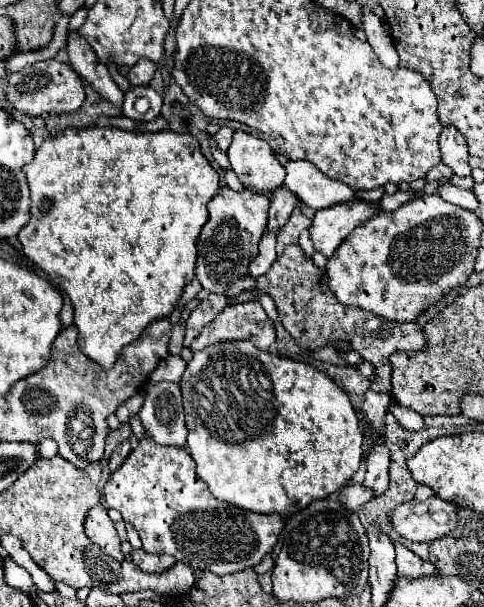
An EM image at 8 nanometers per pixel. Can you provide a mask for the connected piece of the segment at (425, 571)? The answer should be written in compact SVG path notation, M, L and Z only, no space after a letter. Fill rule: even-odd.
M396 543L396 565L398 565L398 573L408 579L438 575L438 569L432 563L420 559L416 553L412 553L400 543Z

